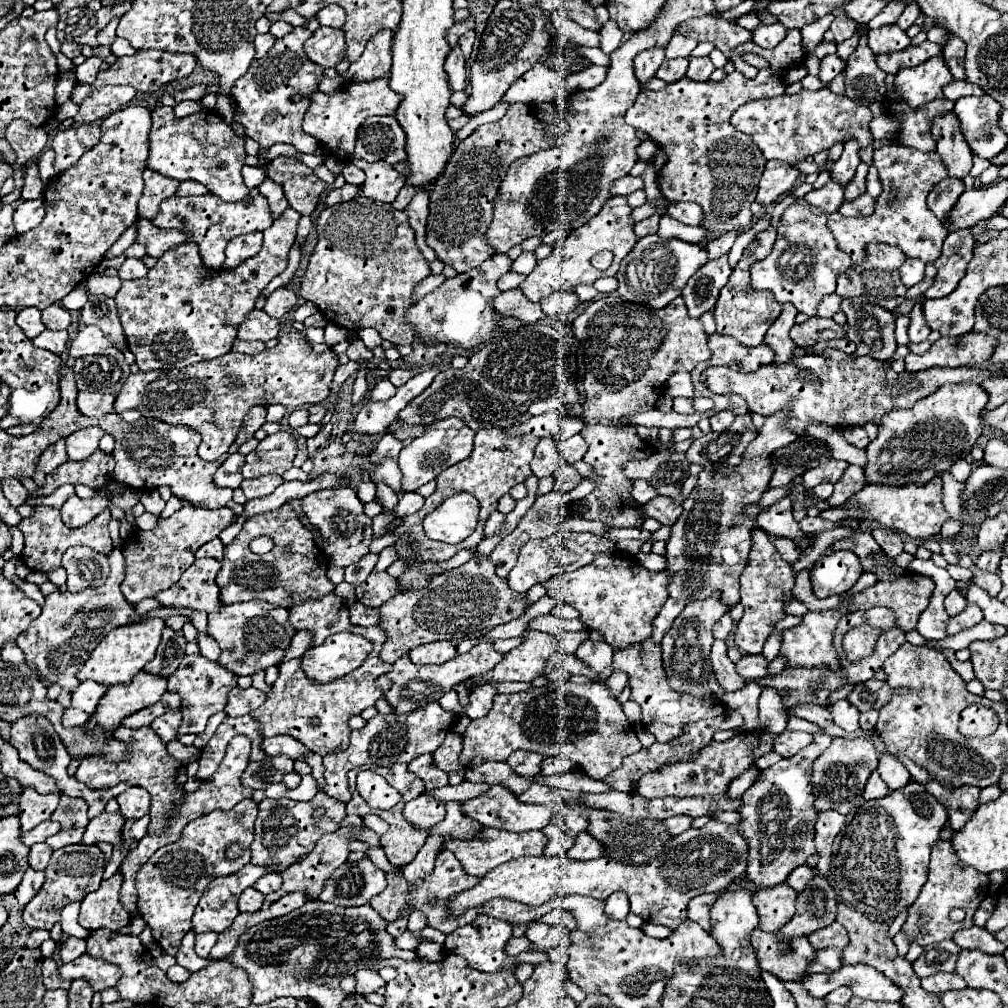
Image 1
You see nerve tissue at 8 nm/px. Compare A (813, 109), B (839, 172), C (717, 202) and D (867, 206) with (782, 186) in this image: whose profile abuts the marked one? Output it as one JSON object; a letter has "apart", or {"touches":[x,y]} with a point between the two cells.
{"A":{"touches":[781,161]},"B":"apart","C":{"touches":[760,179]},"D":"apart"}

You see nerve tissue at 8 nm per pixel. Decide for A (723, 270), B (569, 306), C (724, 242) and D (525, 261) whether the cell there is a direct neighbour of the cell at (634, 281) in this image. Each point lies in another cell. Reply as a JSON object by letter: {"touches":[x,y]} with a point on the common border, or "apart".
{"A":{"touches":[691,276]},"B":"apart","C":{"touches":[706,252]},"D":"apart"}

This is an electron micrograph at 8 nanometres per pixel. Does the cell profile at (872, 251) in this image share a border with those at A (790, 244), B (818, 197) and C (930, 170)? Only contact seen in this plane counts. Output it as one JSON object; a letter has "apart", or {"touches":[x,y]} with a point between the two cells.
{"A":{"touches":[840,275]},"B":"apart","C":{"touches":[880,242]}}

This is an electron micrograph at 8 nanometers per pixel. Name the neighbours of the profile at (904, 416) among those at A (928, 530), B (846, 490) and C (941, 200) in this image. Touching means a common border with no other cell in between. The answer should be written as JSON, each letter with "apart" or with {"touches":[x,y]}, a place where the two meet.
{"A":{"touches":[902,484]},"B":{"touches":[864,475]},"C":"apart"}

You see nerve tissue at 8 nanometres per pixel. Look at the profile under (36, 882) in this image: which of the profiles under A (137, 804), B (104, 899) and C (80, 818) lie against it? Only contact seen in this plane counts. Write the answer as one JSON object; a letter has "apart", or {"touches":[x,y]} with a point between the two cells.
{"A":"apart","B":"apart","C":"apart"}

